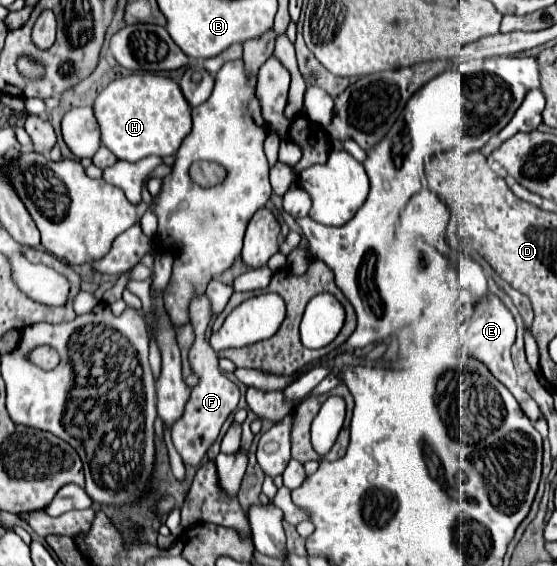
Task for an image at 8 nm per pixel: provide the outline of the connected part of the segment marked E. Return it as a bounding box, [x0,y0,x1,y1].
[471,295,541,421]

